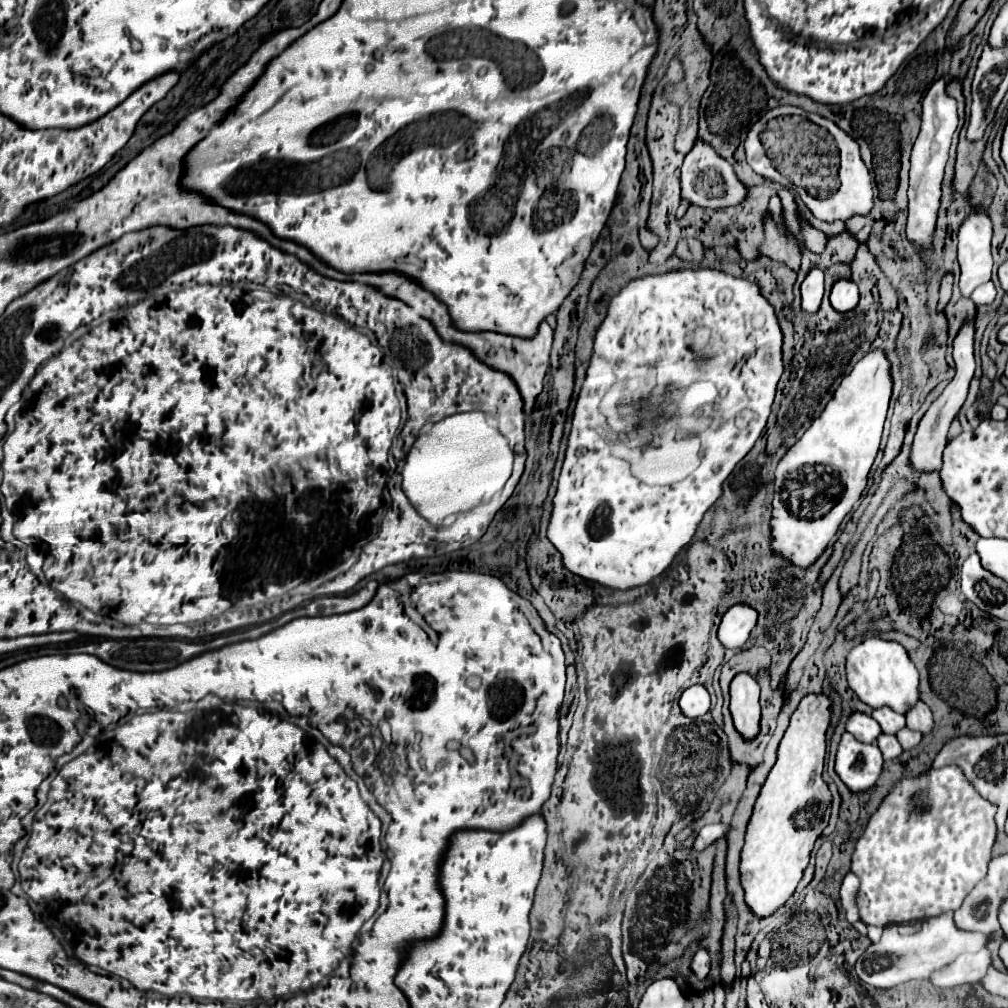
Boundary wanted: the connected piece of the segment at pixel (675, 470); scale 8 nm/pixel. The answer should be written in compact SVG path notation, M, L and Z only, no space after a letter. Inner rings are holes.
M679 269L659 275L643 275L629 281L611 299L607 317L601 321L595 333L593 355L581 393L577 397L563 471L559 477L557 493L553 497L553 511L549 519L547 537L561 553L563 569L581 579L615 591L629 591L633 587L649 585L653 583L653 579L669 569L675 557L693 541L703 515L721 499L725 479L731 475L735 465L753 449L755 441L765 429L771 415L777 383L783 375L781 347L783 333L775 309L763 297L761 287L753 281L733 277L717 269ZM701 327L709 329L707 345L691 345L691 335ZM717 377L721 379L717 387L725 389L717 397L717 403L721 403L719 417L725 421L725 427L731 425L731 435L713 433L719 429L711 425L709 433L703 433L705 441L709 443L701 443L697 436L682 438L675 435L672 427L664 423L659 431L660 446L651 447L651 461L643 461L643 453L637 448L629 447L629 452L626 451L622 436L630 435L631 431L638 429L638 411L631 409L631 403L645 401L645 407L651 407L651 403L657 403L665 389L689 385L699 379L715 381ZM617 383L623 383L627 389L631 389L631 393L623 395L621 403L627 407L619 407L619 411L612 415L603 415L601 407L609 391ZM612 417L622 418L622 431L620 427L613 430ZM717 437L725 437L725 443L713 443ZM677 478L683 481L675 483Z

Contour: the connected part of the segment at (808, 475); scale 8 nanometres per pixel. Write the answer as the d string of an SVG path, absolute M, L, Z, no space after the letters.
M873 349L843 377L823 413L781 459L775 471L771 519L775 553L801 567L809 567L823 553L867 485L869 469L879 451L891 393L891 361L883 349Z

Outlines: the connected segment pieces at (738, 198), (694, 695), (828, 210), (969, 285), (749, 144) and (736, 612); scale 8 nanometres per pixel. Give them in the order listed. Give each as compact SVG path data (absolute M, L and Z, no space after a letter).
M697 139L693 151L687 153L683 169L681 169L681 197L689 199L691 205L701 205L701 207L729 207L733 203L741 203L745 199L747 187L733 175L733 167L721 159L713 147Z
M691 685L689 689L683 691L681 699L679 699L679 707L681 711L691 717L691 719L697 719L701 715L705 715L709 711L709 693L703 685Z
M799 109L797 113L799 113L799 115L805 115L805 117L807 117L809 121L813 121L813 123L825 127L825 129L833 135L833 139L835 139L835 143L837 143L837 147L839 147L839 153L841 153L841 167L839 167L839 179L837 179L837 189L835 189L835 193L831 193L831 195L827 195L827 197L813 197L813 195L809 195L803 187L797 187L797 191L799 191L801 199L805 201L805 205L807 205L807 207L811 209L811 213L813 213L817 219L821 219L821 221L837 221L837 219L847 221L847 219L853 217L853 215L867 215L867 213L871 211L871 207L873 207L873 189L871 189L869 169L865 167L865 163L861 161L861 155L859 155L859 145L857 145L845 131L841 131L837 125L833 125L829 119L821 117L821 115L817 115L817 113L805 113L803 109Z
M981 209L969 215L959 229L959 289L967 299L979 285L991 279L991 235L991 221Z
M755 123L751 125L749 133L747 133L747 139L745 139L745 155L747 155L747 163L751 165L753 171L757 171L759 175L763 175L765 179L771 179L771 181L777 181L781 185L787 185L787 187L793 187L793 183L789 183L787 177L783 177L773 165L771 161L767 159L767 155L763 153L763 147L759 143L759 131L761 131L761 123Z
M737 603L729 607L719 625L719 641L727 649L741 649L749 639L751 629L757 623L757 611L747 603Z

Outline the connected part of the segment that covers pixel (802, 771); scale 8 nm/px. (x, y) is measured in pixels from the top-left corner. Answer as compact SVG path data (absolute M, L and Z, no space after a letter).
M807 695L795 709L779 745L777 763L761 787L745 831L739 867L741 885L745 889L747 907L761 919L773 915L795 893L809 863L813 843L829 821L831 793L821 779L825 731L831 717L829 705L831 701L825 695Z

